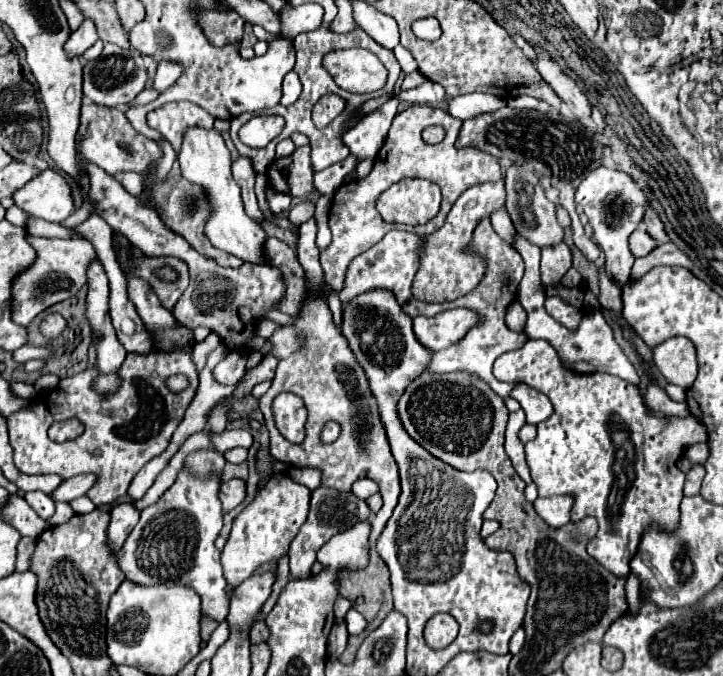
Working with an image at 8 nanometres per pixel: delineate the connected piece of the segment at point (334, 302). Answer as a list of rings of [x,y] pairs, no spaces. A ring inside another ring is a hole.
[[[331,288],[329,298],[327,298],[327,304],[329,304],[331,312],[333,312],[335,324],[339,326],[339,324],[341,324],[341,300],[339,300],[339,292],[337,292],[337,290],[333,290],[333,288]]]

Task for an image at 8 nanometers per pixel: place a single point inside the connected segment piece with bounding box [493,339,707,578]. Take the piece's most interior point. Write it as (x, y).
(619, 460)

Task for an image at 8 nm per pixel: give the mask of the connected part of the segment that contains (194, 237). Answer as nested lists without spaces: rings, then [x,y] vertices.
[[[179,178],[179,180],[165,180],[163,184],[157,184],[157,186],[155,186],[153,194],[155,194],[155,200],[157,200],[159,208],[161,208],[161,220],[165,222],[165,226],[167,226],[169,230],[177,232],[179,236],[183,236],[183,238],[185,238],[197,252],[201,252],[201,254],[213,258],[219,266],[239,268],[239,266],[243,264],[237,256],[213,248],[211,242],[207,240],[203,228],[205,228],[205,220],[207,220],[209,212],[207,212],[207,200],[205,200],[205,194],[201,192],[199,186],[189,184],[185,178]]]

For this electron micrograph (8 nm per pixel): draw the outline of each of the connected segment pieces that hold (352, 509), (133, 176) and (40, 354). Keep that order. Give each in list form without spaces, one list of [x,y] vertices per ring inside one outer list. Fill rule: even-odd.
[[[319,486],[317,490],[313,490],[311,492],[309,516],[307,516],[305,524],[301,526],[299,534],[295,536],[295,540],[291,542],[291,548],[289,548],[289,572],[291,572],[291,578],[293,580],[309,578],[317,550],[327,540],[331,540],[335,534],[339,534],[339,532],[355,526],[357,522],[365,522],[365,520],[371,520],[371,510],[369,510],[367,502],[361,500],[361,498],[357,498],[355,494],[351,494],[351,492],[339,492],[339,490],[325,488],[325,486]]]
[[[125,172],[119,180],[123,184],[123,188],[129,192],[129,194],[139,194],[141,192],[141,186],[145,182],[145,176],[143,174],[137,174],[137,172]]]
[[[23,346],[23,348],[19,348],[19,350],[15,350],[13,352],[13,360],[17,362],[17,364],[23,364],[23,362],[27,362],[27,360],[31,360],[31,358],[47,358],[51,354],[51,350],[49,348],[35,348],[35,346]]]

